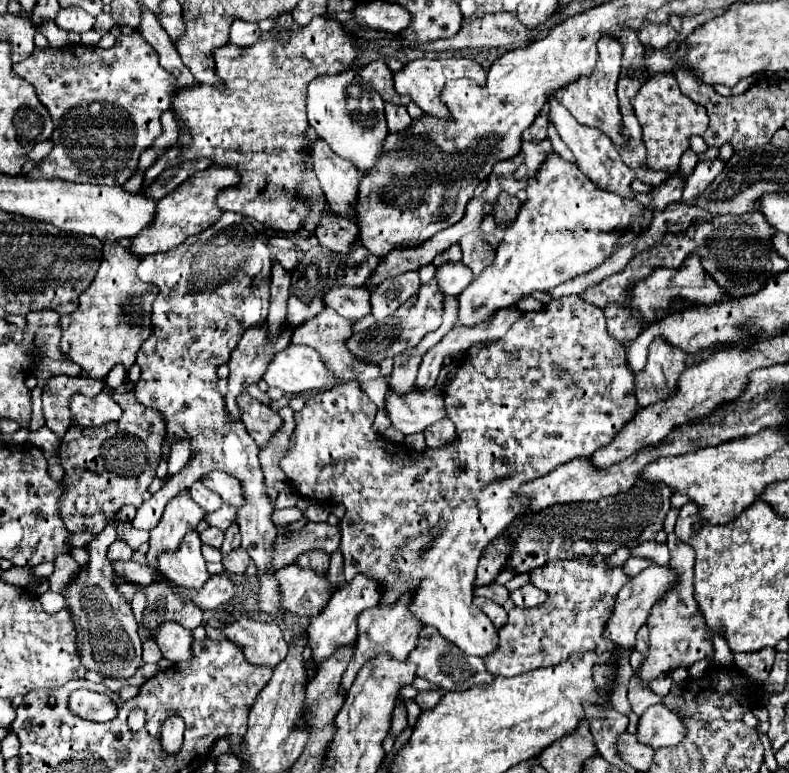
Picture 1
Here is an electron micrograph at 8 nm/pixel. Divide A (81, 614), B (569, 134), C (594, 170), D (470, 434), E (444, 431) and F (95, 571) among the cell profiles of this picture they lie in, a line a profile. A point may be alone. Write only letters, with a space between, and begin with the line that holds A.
A F
B C
D
E

